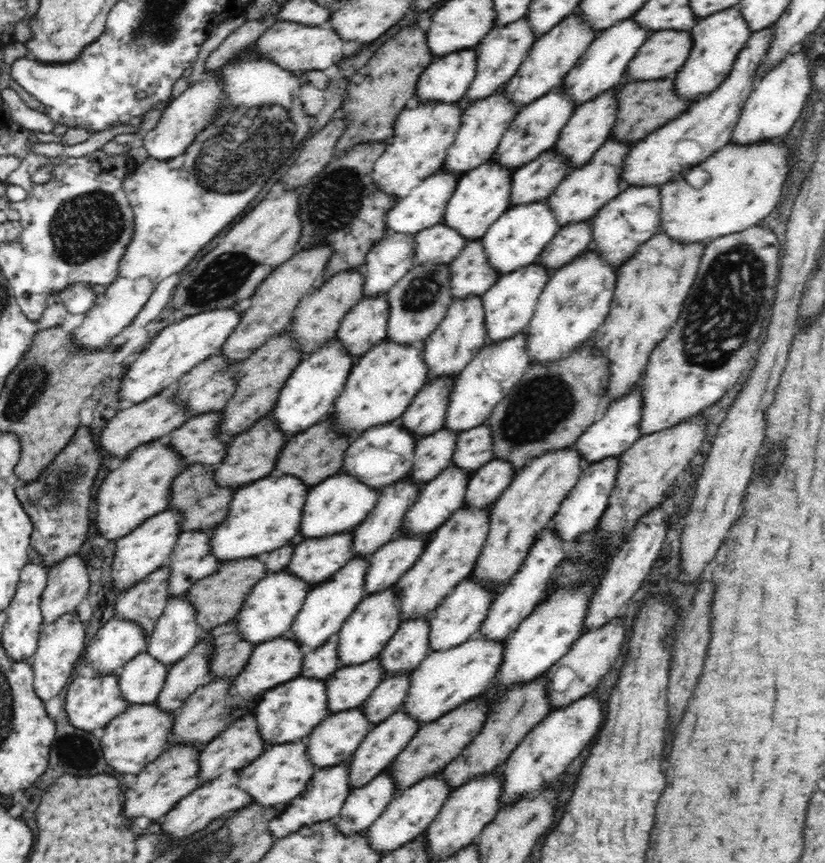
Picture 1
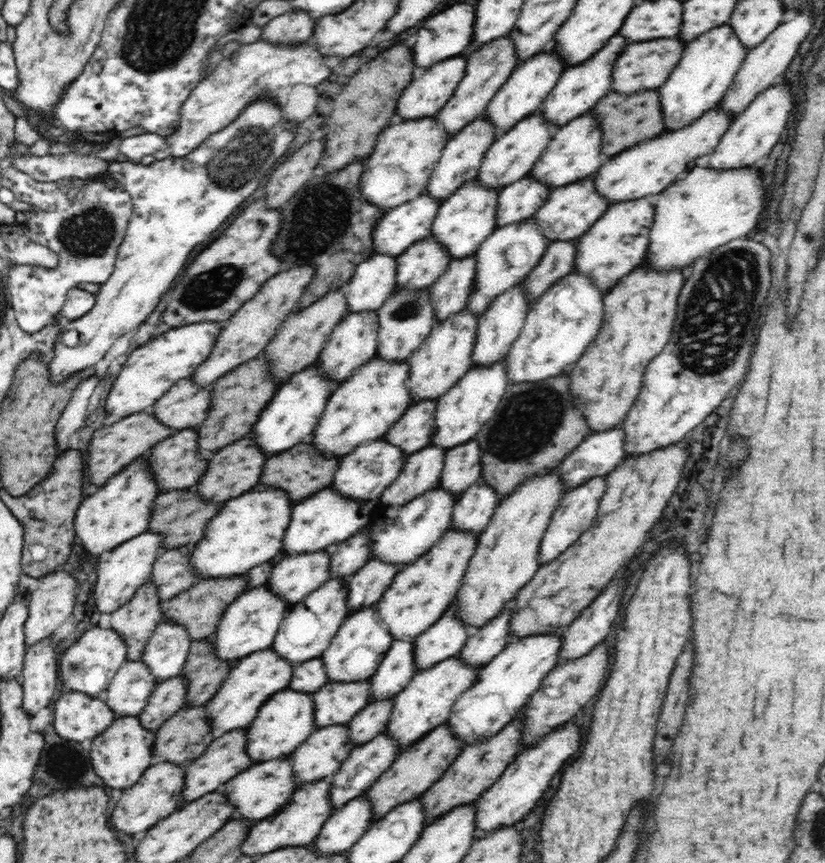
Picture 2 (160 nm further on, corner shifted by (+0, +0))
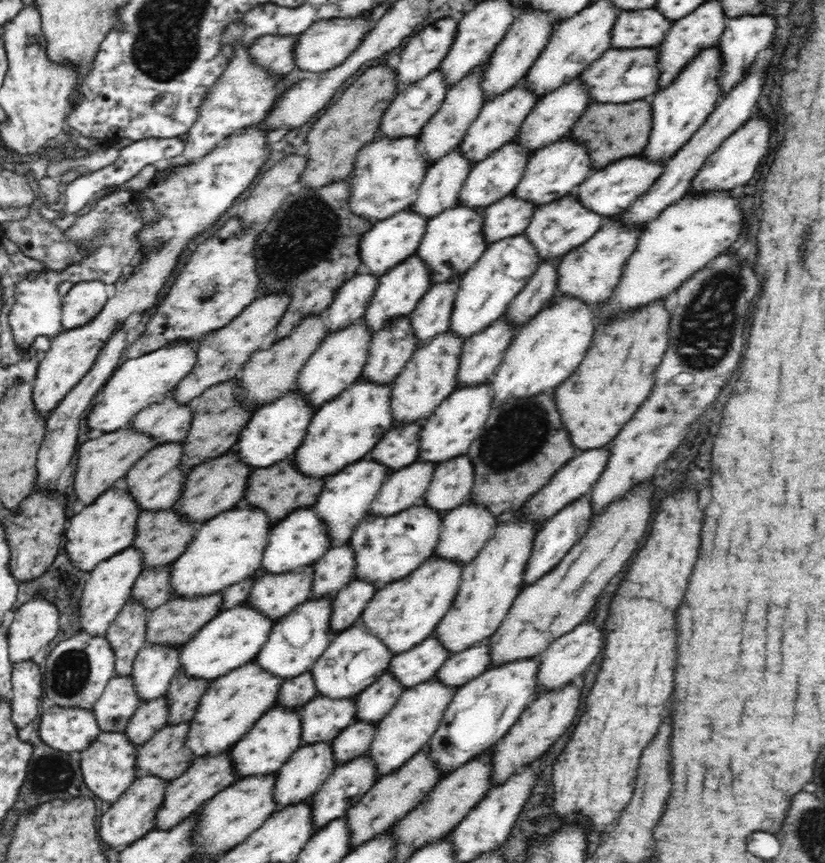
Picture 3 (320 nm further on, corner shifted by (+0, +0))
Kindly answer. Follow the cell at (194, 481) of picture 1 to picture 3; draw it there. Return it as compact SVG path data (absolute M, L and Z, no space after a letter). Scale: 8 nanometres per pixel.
M142 510L136 523L136 534L132 546L137 548L143 558L143 569L152 569L154 566L171 564L181 554L184 554L189 542L197 533L198 526L181 518L181 514L173 510Z

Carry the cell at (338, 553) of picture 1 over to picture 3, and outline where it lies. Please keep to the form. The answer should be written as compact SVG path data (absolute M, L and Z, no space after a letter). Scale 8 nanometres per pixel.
M313 564L300 571L280 575L264 575L252 586L248 605L276 623L299 605L312 599Z

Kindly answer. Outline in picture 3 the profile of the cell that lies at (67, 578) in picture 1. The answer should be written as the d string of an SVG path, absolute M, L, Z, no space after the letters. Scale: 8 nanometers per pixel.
M36 596L14 609L8 622L8 654L15 665L31 660L57 637L60 611L54 603Z

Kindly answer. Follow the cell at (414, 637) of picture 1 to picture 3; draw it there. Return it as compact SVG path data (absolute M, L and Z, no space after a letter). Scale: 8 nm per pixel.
M387 669L372 686L368 686L354 699L356 702L356 720L376 724L394 709L398 698L405 688Z

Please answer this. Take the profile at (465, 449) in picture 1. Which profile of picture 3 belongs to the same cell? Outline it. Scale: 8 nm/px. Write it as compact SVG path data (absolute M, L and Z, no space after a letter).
M467 454L436 464L436 468L423 494L421 504L426 504L442 514L468 502L474 486L474 467Z

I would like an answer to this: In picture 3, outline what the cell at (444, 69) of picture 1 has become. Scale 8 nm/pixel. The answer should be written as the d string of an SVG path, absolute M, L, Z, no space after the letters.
M439 68L430 72L428 76L422 77L418 82L401 87L399 93L391 102L390 107L382 116L378 135L380 138L398 139L405 137L416 137L421 135L422 128L433 118L442 106L447 86L442 71Z

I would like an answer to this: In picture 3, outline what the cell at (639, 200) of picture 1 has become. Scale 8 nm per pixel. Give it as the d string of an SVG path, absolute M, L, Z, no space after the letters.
M617 215L606 217L604 226L592 236L590 241L568 252L557 262L558 282L556 292L573 296L595 305L605 301L620 282L622 269L640 240L642 227L628 227Z

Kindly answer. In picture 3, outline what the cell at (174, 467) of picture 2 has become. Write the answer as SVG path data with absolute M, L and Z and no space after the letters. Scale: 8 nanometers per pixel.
M170 442L170 444L156 445L150 452L144 455L134 466L130 467L128 474L121 481L121 485L127 487L127 491L142 510L168 510L179 499L186 475L189 469L181 466L183 455L182 442Z

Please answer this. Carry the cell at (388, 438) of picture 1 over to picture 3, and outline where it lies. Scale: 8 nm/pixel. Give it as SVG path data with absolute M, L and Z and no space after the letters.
M370 456L348 464L338 474L326 477L324 486L313 509L327 528L331 547L344 546L351 539L354 528L370 516L370 504L377 496L392 470L372 460Z

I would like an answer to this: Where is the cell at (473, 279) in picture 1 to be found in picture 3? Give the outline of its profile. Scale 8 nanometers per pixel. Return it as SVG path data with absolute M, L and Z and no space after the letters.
M458 274L448 282L433 284L410 314L409 321L417 338L417 348L424 346L434 336L448 332L461 276Z

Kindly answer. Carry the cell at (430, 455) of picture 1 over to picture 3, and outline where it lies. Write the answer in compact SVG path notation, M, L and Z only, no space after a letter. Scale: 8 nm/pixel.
M416 462L392 471L370 504L371 516L392 516L421 504L432 480L436 463Z

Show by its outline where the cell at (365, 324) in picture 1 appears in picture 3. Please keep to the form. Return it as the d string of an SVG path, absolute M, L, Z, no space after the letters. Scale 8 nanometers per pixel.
M363 319L346 326L344 330L336 330L336 332L327 334L320 346L306 361L296 379L296 389L305 396L307 402L311 402L313 408L317 410L324 403L334 400L343 390L361 379L371 338L372 334Z

